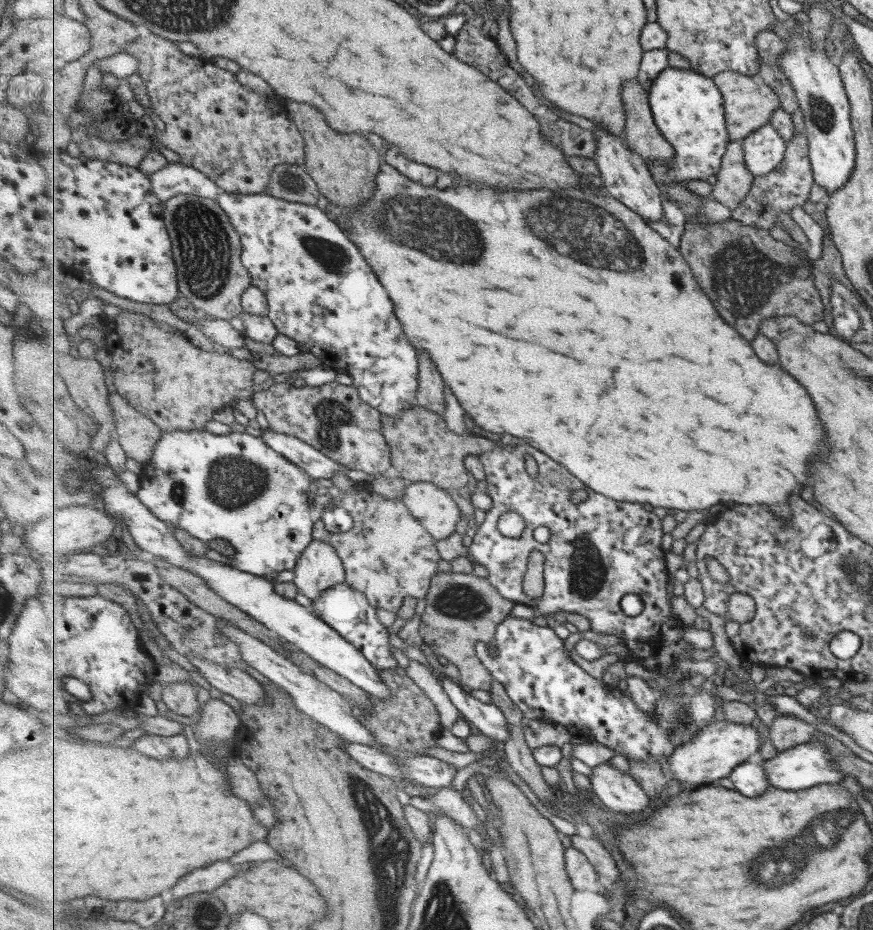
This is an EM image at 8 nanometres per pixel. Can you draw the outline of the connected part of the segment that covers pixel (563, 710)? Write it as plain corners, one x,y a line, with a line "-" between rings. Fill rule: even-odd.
509,616
498,627
494,643
496,656
491,656
487,644
479,642
476,647
478,658
490,670
494,679
505,685
508,695
524,712
525,717
555,725
565,724
569,730
577,728
591,741
599,742
603,746
615,750
615,754
622,754
629,762
661,762
663,758
669,761
671,754
679,746
685,746
701,730
715,722
719,700
717,700
717,691
709,690
709,686
702,685
692,688
689,687
687,678
681,679
684,693
681,696
674,693
659,694
656,716
648,716
648,714
644,714
643,709
639,709
638,703
628,690
623,691
617,685
613,687
613,685
605,684
603,680
589,674
582,666
579,666
579,663
574,662
571,653
567,652
567,648
565,648
565,640
557,636
555,630
535,626
531,620

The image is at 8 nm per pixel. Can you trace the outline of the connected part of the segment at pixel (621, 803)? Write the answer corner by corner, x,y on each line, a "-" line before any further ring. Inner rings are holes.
605,762
590,777
595,796
608,808
623,814
641,814
651,806
651,798
631,773
625,774

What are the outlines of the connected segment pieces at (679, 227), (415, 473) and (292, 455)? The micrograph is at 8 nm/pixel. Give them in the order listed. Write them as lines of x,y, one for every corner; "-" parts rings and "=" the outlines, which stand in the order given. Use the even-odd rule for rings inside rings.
669,199
663,202
663,209
666,210
665,218
659,222
647,220
647,224
656,232
659,232
670,244
681,248
683,234
685,234
687,214
683,208
=
417,404
407,412
399,415
389,415
383,413
383,431
386,433
386,438
392,448
394,455
393,472
399,476
406,478
409,482
430,482
439,485
447,490
458,490
459,488
467,488
469,482
469,467
467,466
467,456
469,454
485,453
493,447
497,447
496,441
491,441
487,438
476,436
470,432
465,435
459,435
451,430
446,423
445,416
439,415
435,411
431,411
421,405
=
271,428
265,429
261,438
273,448
290,459
297,466
303,467
313,478
328,478
335,472
342,471
346,475
347,466
341,466
339,462
329,458
317,448
307,442
295,437
295,435
274,431

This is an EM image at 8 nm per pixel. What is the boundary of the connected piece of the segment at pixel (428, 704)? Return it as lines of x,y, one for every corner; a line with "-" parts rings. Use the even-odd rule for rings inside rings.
401,667
377,669
377,673
381,675
381,679
389,685
391,689
391,698
389,700
381,700
373,694
368,694
373,708
361,710
359,706
353,707
356,718
366,724
366,728
371,730
375,735
375,739
383,745
387,745
393,749
403,749
407,751
415,751
416,753
424,752
431,746
439,746
439,737
442,736
443,726
440,722
440,712
437,710
435,703
427,696
427,693
419,687
413,677
407,674
406,669

